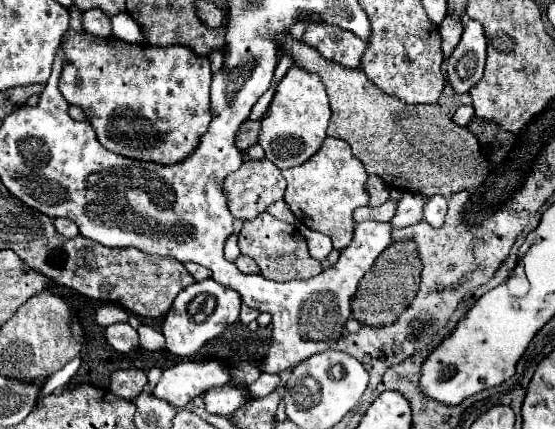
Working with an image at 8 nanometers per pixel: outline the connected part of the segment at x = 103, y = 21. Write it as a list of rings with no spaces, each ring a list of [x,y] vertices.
[[[91,8],[87,12],[83,12],[83,30],[97,36],[97,38],[107,38],[111,36],[111,26],[109,26],[109,16],[103,14],[97,8]]]

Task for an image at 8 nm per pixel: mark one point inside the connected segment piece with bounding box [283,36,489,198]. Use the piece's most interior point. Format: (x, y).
(409, 147)

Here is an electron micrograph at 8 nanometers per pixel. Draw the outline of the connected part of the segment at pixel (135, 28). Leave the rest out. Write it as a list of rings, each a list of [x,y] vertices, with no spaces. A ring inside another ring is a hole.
[[[127,11],[113,16],[111,24],[112,36],[127,42],[127,44],[137,44],[137,42],[145,40],[141,26],[127,14]]]

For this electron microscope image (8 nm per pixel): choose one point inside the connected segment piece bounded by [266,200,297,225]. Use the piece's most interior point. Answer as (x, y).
(280, 210)

